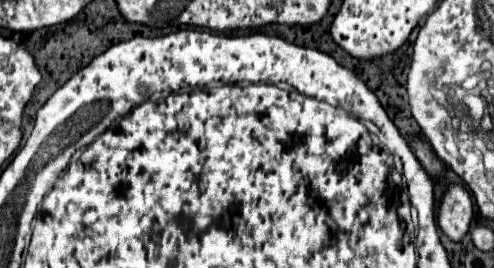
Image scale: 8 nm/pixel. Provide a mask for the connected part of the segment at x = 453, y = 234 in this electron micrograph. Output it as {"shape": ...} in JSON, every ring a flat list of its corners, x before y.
{"shape":[[452,184,442,198,438,226,452,242,460,242,470,230,472,214,472,200,468,198,468,192,462,186]]}

